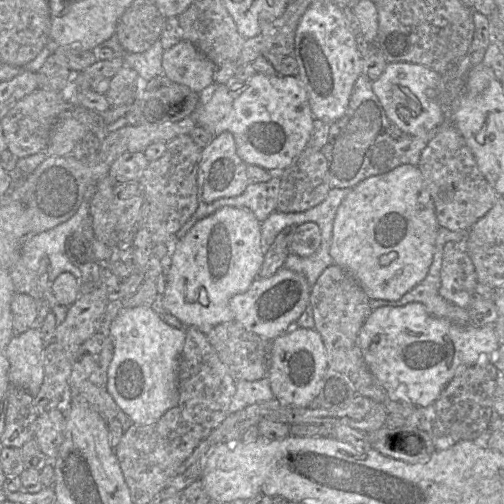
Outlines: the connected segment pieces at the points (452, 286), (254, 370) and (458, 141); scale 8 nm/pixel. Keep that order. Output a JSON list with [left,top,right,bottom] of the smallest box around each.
[[439,248,478,309],[206,321,272,381],[417,125,499,231]]

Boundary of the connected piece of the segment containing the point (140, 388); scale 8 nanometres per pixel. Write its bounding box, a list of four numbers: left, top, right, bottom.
[107,305,186,425]

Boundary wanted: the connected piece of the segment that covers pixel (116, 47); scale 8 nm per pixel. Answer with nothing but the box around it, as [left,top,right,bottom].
[99,34,164,81]

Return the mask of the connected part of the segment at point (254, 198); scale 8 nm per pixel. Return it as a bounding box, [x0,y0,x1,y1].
[176,173,280,239]

